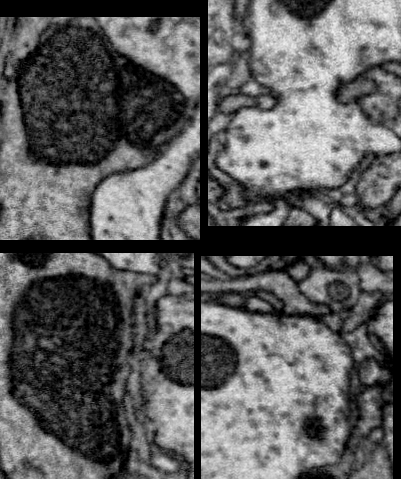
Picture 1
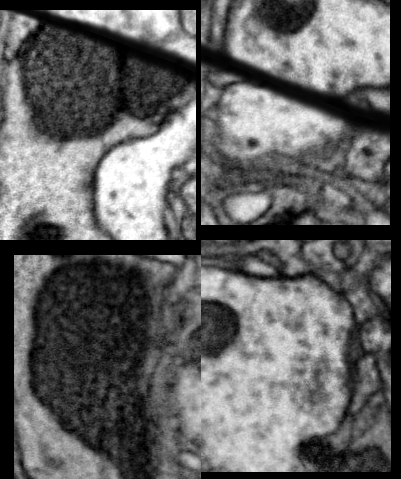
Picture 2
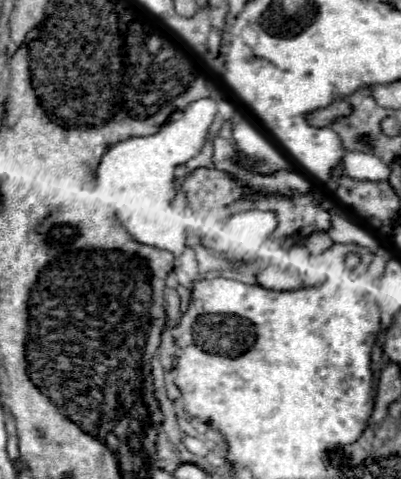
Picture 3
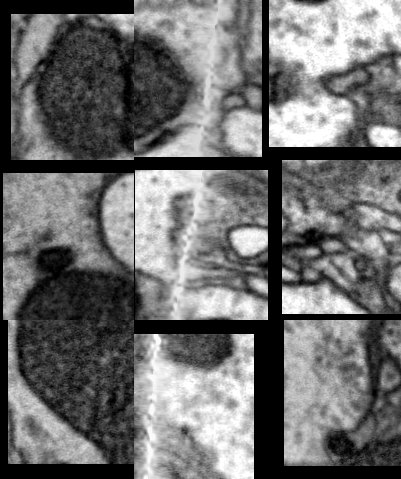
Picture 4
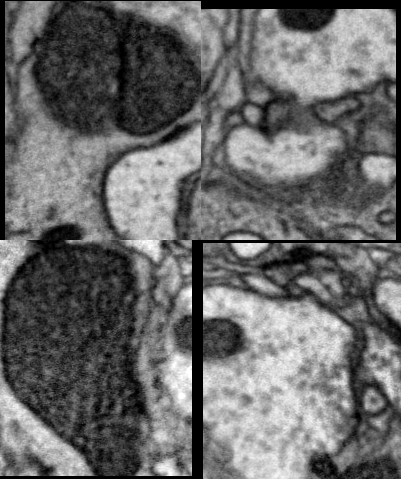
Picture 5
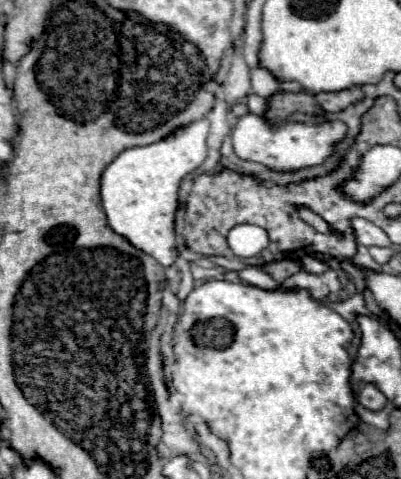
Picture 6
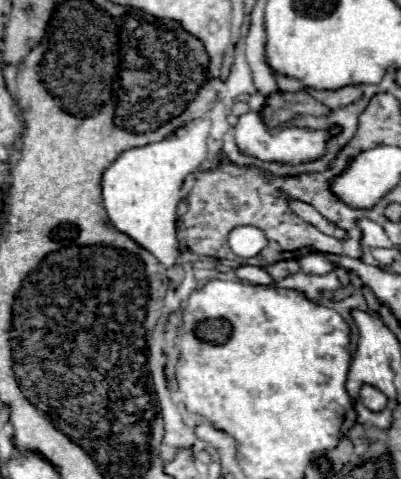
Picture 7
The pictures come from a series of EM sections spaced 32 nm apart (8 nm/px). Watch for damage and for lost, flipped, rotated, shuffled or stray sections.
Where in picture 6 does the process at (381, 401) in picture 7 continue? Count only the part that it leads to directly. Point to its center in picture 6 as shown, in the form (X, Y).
(370, 396)

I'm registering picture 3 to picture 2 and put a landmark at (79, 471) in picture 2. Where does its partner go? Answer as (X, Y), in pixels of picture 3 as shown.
(76, 456)

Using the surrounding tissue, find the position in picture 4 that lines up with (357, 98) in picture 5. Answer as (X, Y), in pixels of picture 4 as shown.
(364, 69)

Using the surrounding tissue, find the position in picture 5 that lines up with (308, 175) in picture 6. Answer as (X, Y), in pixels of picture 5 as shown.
(303, 183)

